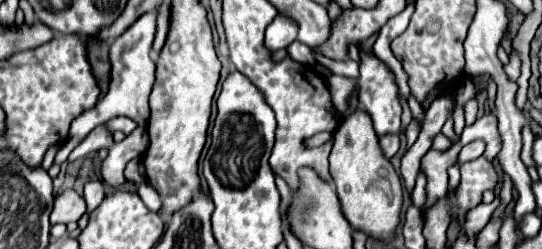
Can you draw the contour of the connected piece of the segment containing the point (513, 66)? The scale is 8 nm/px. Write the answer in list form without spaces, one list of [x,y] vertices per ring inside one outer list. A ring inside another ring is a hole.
[[[512,48],[511,54],[509,56],[509,63],[506,64],[504,67],[504,71],[507,74],[507,77],[512,80],[516,81],[521,73],[521,60],[519,59],[518,54]]]

